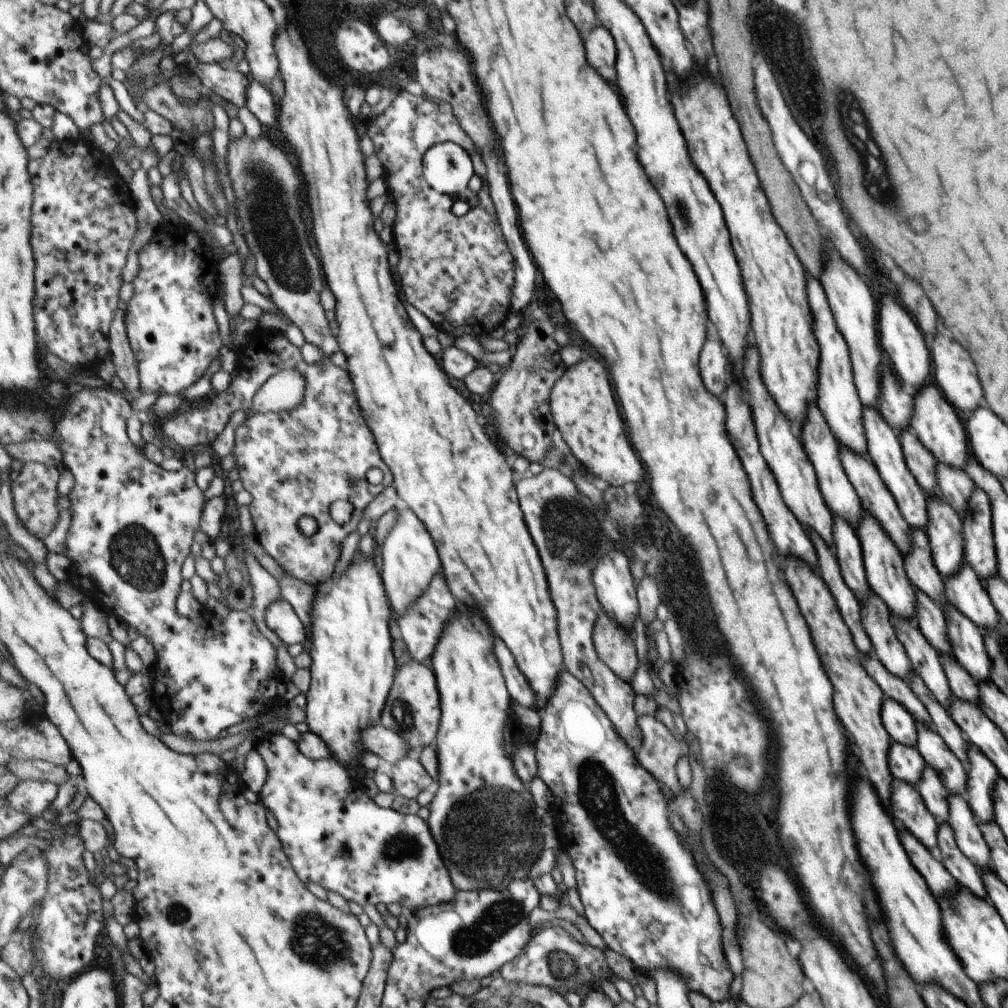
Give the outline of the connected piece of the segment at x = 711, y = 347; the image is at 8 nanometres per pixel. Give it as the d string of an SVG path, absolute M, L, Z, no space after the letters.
M707 338L699 368L703 368L703 384L711 388L713 396L719 396L727 384L727 358L721 354L721 344L717 340Z

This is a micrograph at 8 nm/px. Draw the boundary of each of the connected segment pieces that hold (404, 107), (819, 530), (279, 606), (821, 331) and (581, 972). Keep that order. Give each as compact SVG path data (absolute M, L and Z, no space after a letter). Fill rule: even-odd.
M401 90L391 106L380 115L371 118L368 133L375 143L376 156L384 167L385 182L388 188L386 194L393 195L398 206L398 215L393 226L393 242L401 258L399 274L401 274L407 300L414 308L432 320L438 330L443 330L452 338L467 336L468 333L476 338L487 337L499 326L507 324L516 285L516 260L503 238L499 214L495 210L495 203L490 193L490 182L487 179L488 168L482 151L462 127L452 104L428 97L423 93L413 94ZM447 141L460 144L467 150L466 161L471 171L475 172L483 182L483 187L477 192L478 205L470 207L462 216L455 216L453 212L455 201L451 195L434 189L424 175L424 158L427 151L433 145Z
M755 346L747 348L747 356L743 356L743 378L747 382L747 394L751 400L751 408L755 408L755 424L759 424L759 444L763 444L763 456L771 460L771 468L775 468L775 476L779 476L779 484L783 484L783 500L791 504L791 512L795 512L796 519L803 521L809 531L815 531L828 544L832 546L833 536L833 514L829 508L825 508L819 490L817 490L818 480L813 474L813 464L811 460L805 458L804 448L801 448L799 440L791 434L789 420L785 418L765 390L761 376L759 376L759 352Z
M287 600L274 602L266 612L268 628L279 636L285 646L304 644L307 638L306 624Z
M807 275L807 296L811 296L813 336L817 341L817 346L819 346L816 383L814 384L817 406L823 412L835 440L867 458L862 416L863 406L852 376L849 348L845 344L841 333L837 330L834 315L831 314L820 280L813 275Z
M548 926L534 933L529 946L512 963L507 963L500 971L501 976L512 983L543 985L564 994L573 991L579 984L587 984L590 988L600 986L599 977L611 979L606 974L604 954L599 948L577 942L567 930L559 926Z

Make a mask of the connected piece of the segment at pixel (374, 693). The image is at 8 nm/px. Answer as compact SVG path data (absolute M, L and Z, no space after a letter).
M357 550L345 574L335 582L331 579L317 586L318 593L314 602L312 648L312 685L306 694L305 720L311 731L318 734L328 746L333 757L344 767L357 769L361 756L366 752L362 733L369 727L381 723L387 698L393 690L393 680L397 675L397 660L393 654L393 638L389 622L393 618L389 606L385 583L382 579L381 565L378 560L364 557Z

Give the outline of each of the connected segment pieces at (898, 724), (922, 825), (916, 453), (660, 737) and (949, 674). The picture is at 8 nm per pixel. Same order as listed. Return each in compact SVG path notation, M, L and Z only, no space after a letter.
M885 698L881 704L881 722L889 738L899 744L914 747L916 728L914 717L899 701Z
M895 779L890 798L891 816L895 816L895 820L901 820L905 828L911 828L911 832L915 832L915 836L919 836L919 840L923 840L923 844L931 848L931 853L938 855L939 825L924 805L916 786L910 785L907 781Z
M909 427L901 429L897 433L897 437L905 464L913 478L927 496L935 495L937 497L935 480L937 462L932 452L929 452L929 449L925 448L922 442L919 442L919 439L909 430Z
M653 715L636 716L636 725L641 733L641 742L637 752L634 753L635 760L645 771L653 775L655 780L667 786L675 797L681 796L682 786L676 777L676 770L674 768L676 762L681 757L685 757L689 754L687 744L682 738L676 739L673 734L665 728L665 725L661 721L658 721Z
M949 653L939 654L950 691L957 698L975 703L979 694L977 682Z

